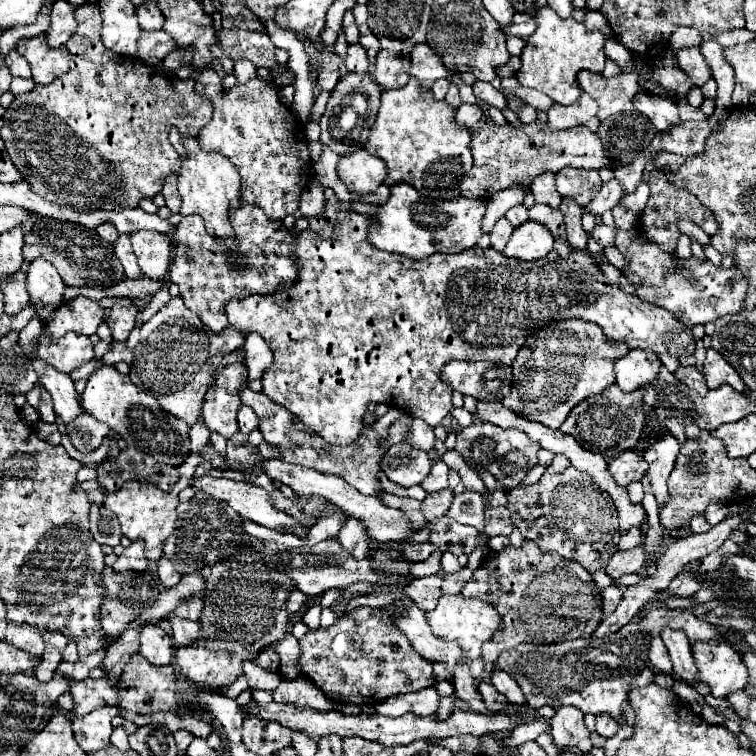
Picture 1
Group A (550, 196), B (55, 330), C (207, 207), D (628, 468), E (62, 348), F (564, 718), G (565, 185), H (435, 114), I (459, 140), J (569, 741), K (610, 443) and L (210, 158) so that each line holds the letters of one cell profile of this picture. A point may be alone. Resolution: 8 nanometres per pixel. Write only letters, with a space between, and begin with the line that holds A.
A
B
C L
D
E
F J
G
H I
K

